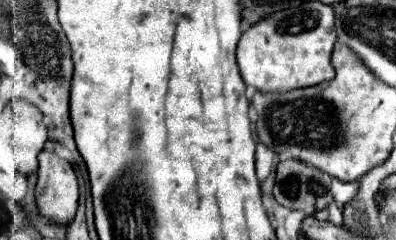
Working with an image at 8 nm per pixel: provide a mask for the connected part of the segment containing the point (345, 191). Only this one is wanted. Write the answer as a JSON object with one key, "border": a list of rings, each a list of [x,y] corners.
{"border":[[[338,179],[332,181],[332,193],[334,193],[334,199],[342,205],[346,205],[354,195],[356,195],[356,189],[358,189],[358,183],[352,181],[352,183],[342,183]]]}

